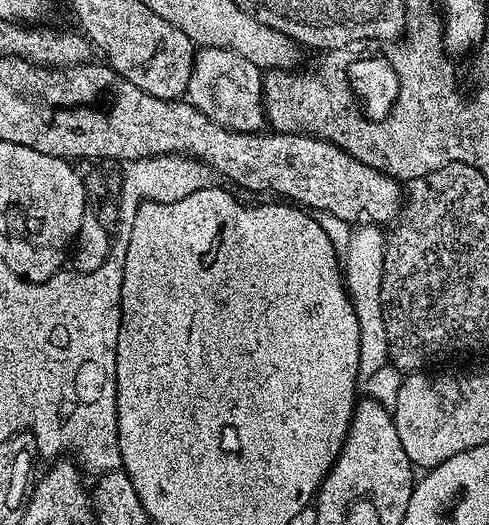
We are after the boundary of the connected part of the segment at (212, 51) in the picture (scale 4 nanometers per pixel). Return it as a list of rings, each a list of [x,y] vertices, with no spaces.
[[[207,46],[194,55],[185,97],[197,110],[204,112],[204,116],[208,116],[224,129],[256,134],[268,122],[262,96],[263,81],[263,71],[256,64],[252,64],[252,60],[244,60],[244,56],[231,50]]]

